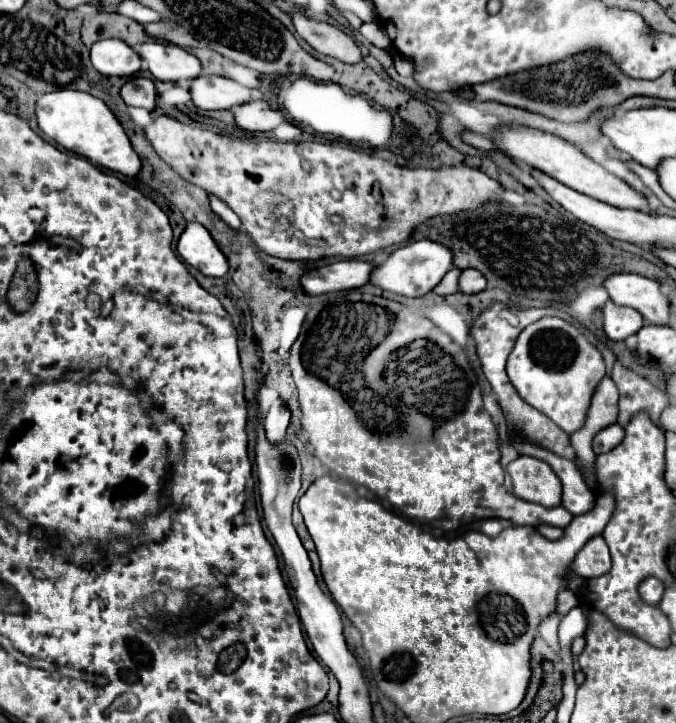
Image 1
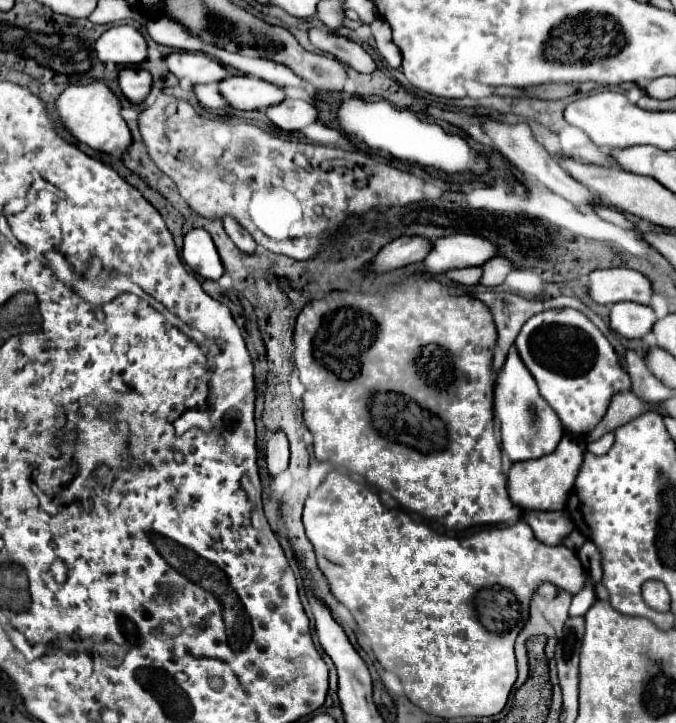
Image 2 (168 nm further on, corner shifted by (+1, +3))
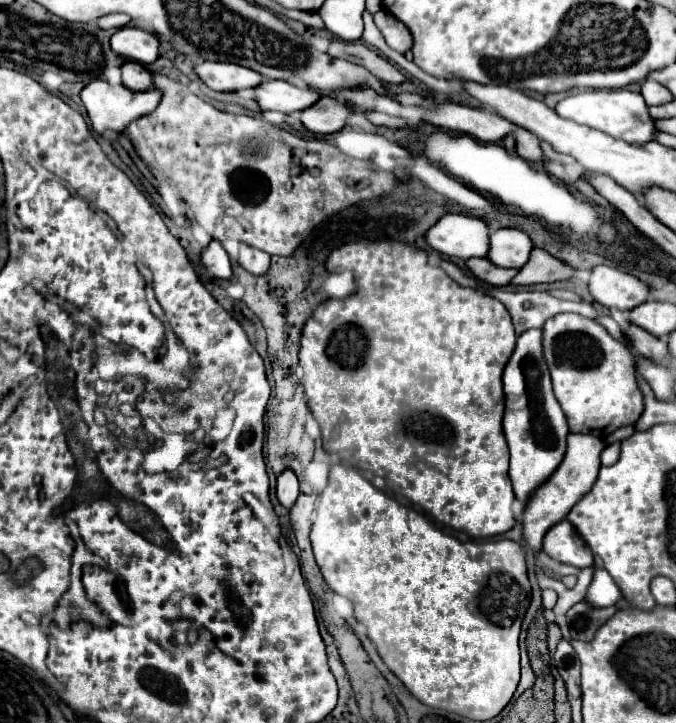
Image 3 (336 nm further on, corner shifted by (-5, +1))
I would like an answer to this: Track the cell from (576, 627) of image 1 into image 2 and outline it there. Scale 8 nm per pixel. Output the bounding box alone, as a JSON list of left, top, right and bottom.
[570,580,596,616]

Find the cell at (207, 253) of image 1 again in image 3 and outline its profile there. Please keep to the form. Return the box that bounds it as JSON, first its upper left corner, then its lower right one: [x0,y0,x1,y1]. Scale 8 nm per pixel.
[202,240,232,280]

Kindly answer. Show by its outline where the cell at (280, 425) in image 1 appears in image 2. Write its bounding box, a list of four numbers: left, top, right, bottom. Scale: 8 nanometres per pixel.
[266,430,288,476]

